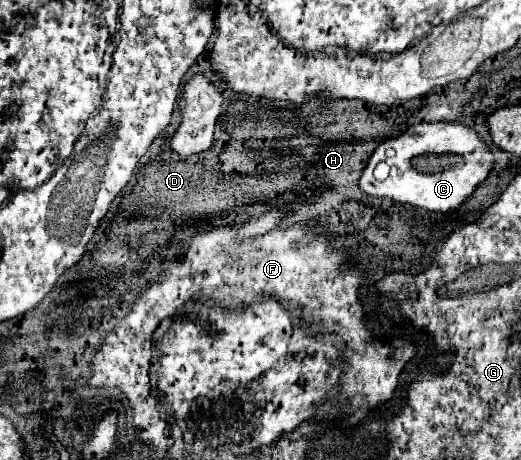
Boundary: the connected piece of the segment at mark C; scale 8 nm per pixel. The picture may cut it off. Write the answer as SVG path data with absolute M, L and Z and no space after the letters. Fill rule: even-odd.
M420 123L410 127L406 133L402 133L400 137L394 139L386 139L378 145L378 149L372 153L362 177L360 177L360 189L372 197L388 197L394 201L402 201L402 203L410 203L428 211L436 211L436 213L452 213L456 209L460 209L468 197L476 191L476 187L488 179L490 171L494 169L496 159L490 153L488 145L478 137L478 133L464 125L464 123ZM384 161L390 165L390 175L384 181L374 179L372 171L374 167Z

